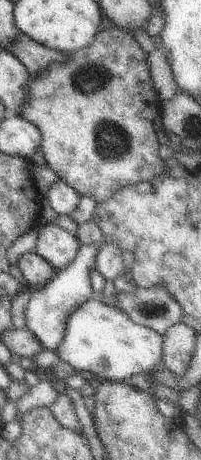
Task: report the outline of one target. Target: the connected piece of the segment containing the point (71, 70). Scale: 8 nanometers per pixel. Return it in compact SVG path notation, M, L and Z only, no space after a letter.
M108 28L98 31L92 44L72 53L66 62L52 62L38 78L28 80L28 98L17 114L35 124L41 132L40 150L47 166L80 194L92 196L99 205L116 192L152 180L166 170L159 157L161 145L156 133L160 125L158 92L148 70L147 51L142 50L130 32Z

